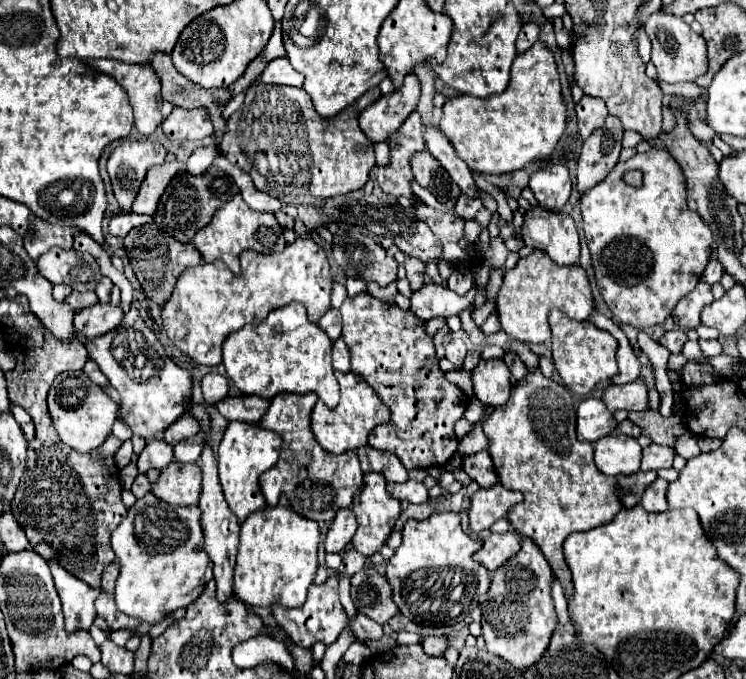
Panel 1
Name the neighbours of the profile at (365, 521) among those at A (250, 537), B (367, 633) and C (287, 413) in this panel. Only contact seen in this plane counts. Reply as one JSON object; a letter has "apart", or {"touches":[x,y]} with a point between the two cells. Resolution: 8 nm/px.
{"A":"apart","B":"apart","C":{"touches":[359,491]}}

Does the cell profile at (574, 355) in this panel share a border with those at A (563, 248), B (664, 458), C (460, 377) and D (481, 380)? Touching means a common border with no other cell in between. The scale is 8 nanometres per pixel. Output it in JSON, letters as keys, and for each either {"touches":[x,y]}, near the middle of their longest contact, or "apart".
{"A":"apart","B":"apart","C":"apart","D":"apart"}

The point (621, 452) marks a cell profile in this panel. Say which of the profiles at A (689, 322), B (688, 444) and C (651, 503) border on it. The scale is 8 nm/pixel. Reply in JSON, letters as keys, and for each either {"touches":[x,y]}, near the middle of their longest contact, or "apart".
{"A":"apart","B":"apart","C":"apart"}

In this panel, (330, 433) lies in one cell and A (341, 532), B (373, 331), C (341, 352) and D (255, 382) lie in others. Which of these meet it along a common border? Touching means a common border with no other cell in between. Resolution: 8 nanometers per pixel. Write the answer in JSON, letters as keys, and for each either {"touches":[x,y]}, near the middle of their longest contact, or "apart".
{"A":"apart","B":{"touches":[379,398]},"C":{"touches":[342,372]},"D":{"touches":[338,395]}}

